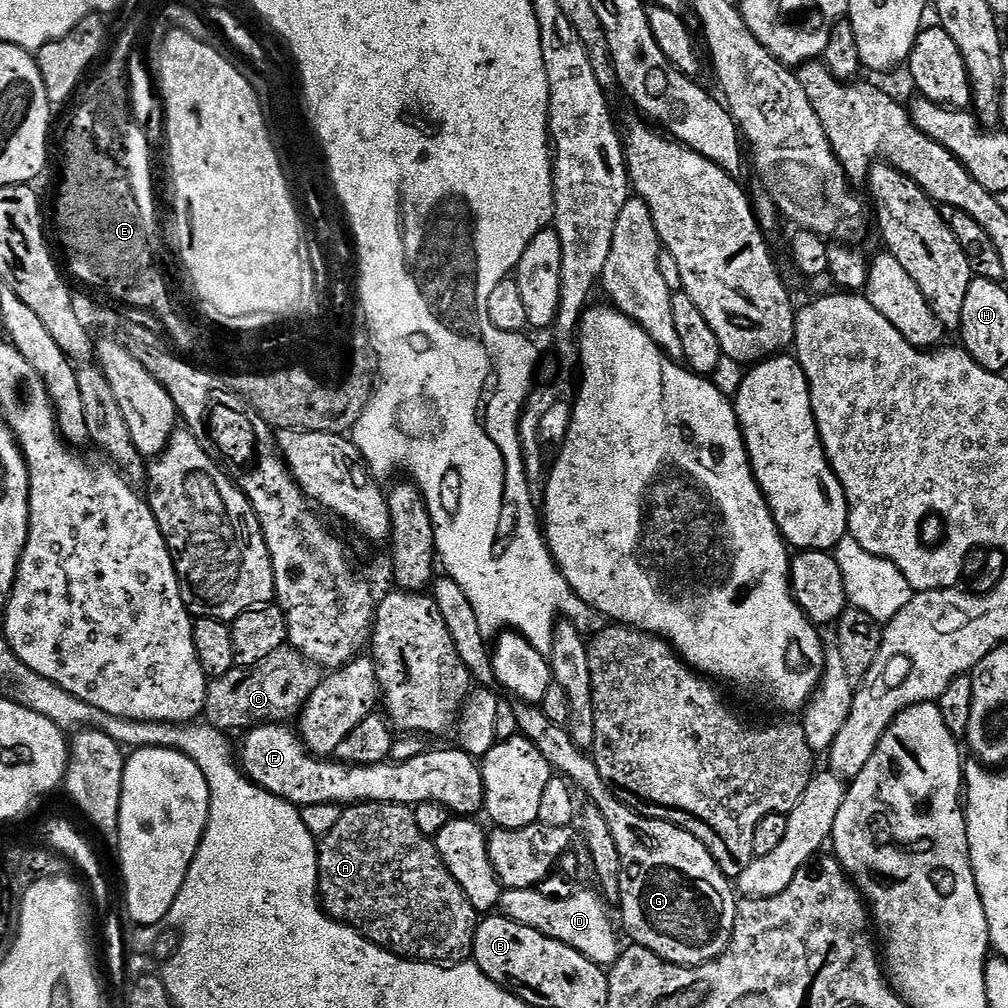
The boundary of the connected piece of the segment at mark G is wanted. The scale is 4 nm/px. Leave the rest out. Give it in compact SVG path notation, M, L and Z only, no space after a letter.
M517 703L516 717L520 727L519 735L524 736L550 762L552 768L559 775L567 778L575 789L583 795L586 794L588 802L596 808L605 818L610 832L614 835L614 842L618 845L619 858L622 863L620 875L620 903L622 910L623 931L633 943L649 949L671 964L692 967L704 964L708 960L715 960L724 952L725 946L732 940L733 926L736 921L736 905L738 896L731 882L724 872L714 862L713 855L706 850L700 839L681 827L661 820L651 819L634 811L621 802L606 786L605 780L598 773L595 759L587 751L581 750L563 724L550 722L544 711L535 704Z

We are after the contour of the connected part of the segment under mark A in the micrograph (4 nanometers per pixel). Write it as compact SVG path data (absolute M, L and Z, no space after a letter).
M361 802L345 807L334 828L319 841L316 870L318 873L318 895L324 911L332 919L356 929L370 942L377 944L379 948L385 948L386 951L392 952L396 956L403 956L405 960L423 960L425 962L460 962L471 953L472 944L476 941L476 925L478 923L476 908L470 902L470 898L466 898L462 886L458 886L454 874L450 874L450 870L442 862L435 839L422 834L422 830L418 830L418 822L414 822L414 811L409 805Z

